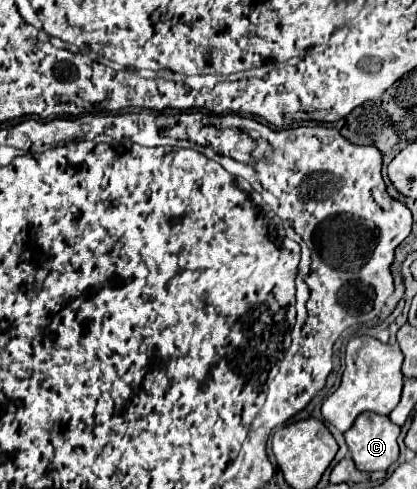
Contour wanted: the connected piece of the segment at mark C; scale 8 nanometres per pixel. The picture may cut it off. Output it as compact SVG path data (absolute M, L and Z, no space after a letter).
M363 412L345 432L351 458L361 472L387 470L399 458L399 426L387 416Z

